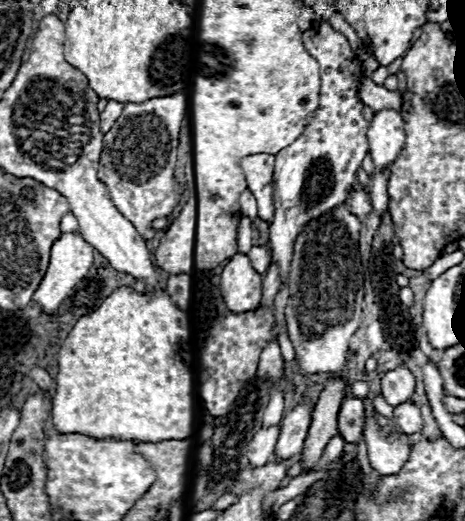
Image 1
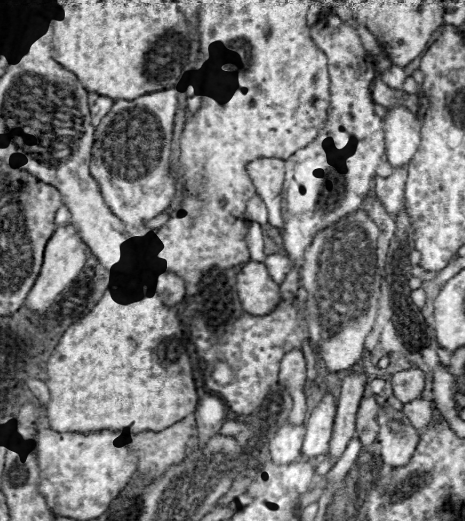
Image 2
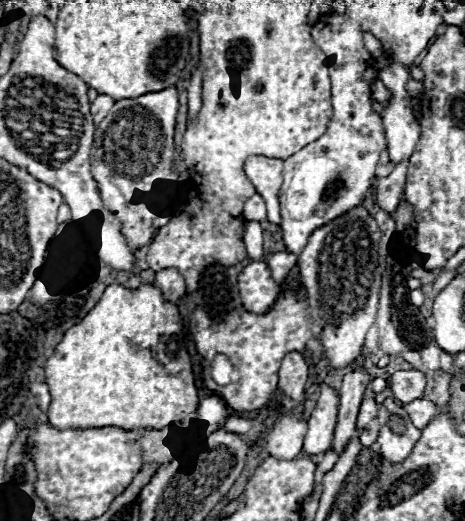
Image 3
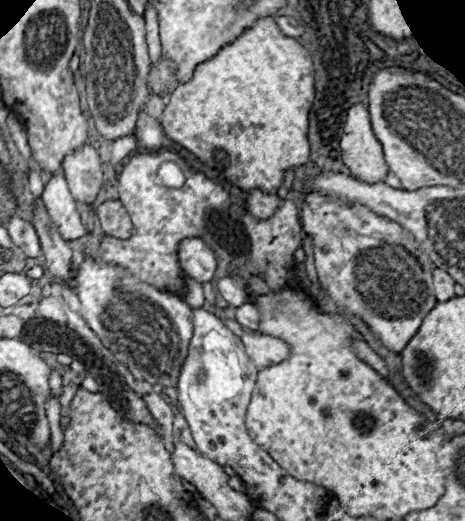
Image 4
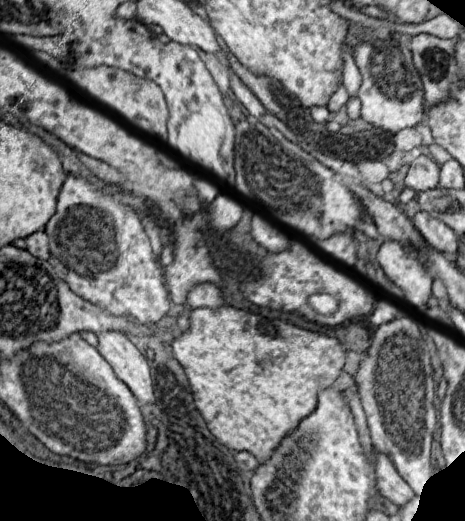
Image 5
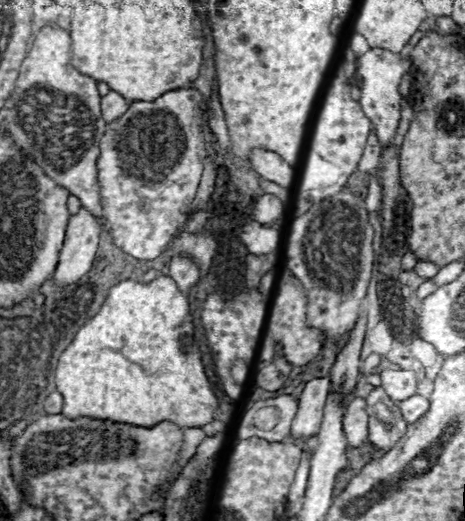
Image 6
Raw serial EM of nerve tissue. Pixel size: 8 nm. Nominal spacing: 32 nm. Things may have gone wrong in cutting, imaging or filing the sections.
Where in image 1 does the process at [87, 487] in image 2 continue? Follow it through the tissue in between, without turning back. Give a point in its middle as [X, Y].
[91, 479]

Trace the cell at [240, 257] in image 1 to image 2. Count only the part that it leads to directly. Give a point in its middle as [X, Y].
[259, 294]

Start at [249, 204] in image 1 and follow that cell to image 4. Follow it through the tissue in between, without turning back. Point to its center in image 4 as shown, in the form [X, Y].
[247, 315]

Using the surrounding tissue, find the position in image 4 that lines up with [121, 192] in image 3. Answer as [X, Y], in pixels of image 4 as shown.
[361, 233]

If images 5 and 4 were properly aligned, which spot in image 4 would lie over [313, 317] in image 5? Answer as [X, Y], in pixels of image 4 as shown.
[182, 164]

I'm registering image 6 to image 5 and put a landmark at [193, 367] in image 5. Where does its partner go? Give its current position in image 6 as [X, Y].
[112, 312]

